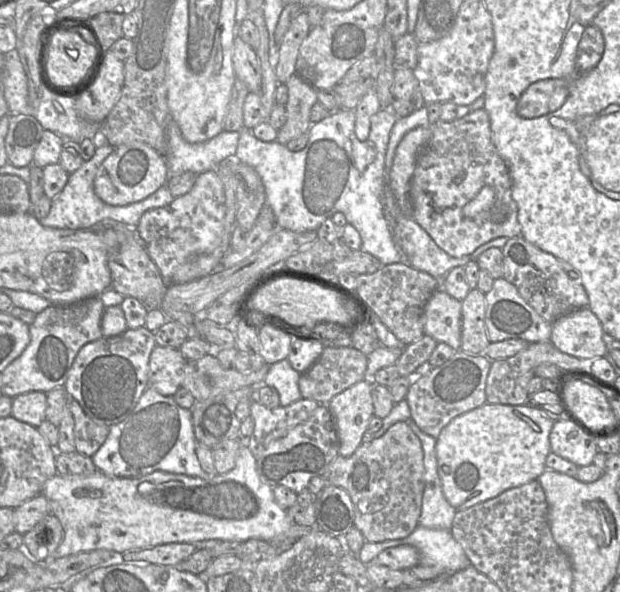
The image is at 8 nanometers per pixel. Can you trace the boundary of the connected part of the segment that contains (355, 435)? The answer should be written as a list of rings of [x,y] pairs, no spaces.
[[[362,380],[337,394],[327,406],[339,439],[339,454],[350,457],[362,444],[362,437],[374,416],[372,380]]]

